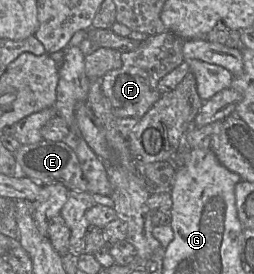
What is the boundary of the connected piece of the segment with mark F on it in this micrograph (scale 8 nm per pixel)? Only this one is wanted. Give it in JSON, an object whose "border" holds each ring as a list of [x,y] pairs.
{"border":[[[172,32],[149,36],[141,45],[121,54],[122,66],[107,72],[101,80],[101,90],[111,105],[113,115],[120,119],[140,119],[158,101],[161,93],[158,82],[185,61],[182,53],[184,40]]]}

